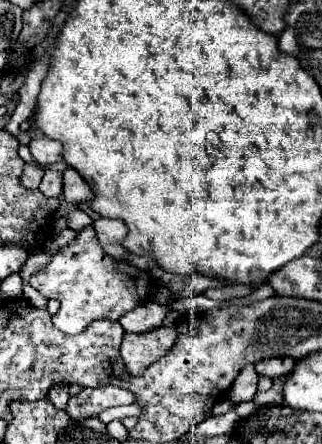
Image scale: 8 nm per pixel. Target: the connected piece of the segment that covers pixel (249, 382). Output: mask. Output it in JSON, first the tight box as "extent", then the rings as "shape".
{"extent":[227,365,259,407],"shape":[[[253,365],[243,367],[243,371],[239,371],[237,379],[233,381],[233,385],[227,391],[227,397],[233,403],[233,407],[239,405],[239,403],[243,403],[243,401],[251,401],[255,397],[255,393],[257,393],[257,381],[259,381],[259,377],[257,377]]]}

